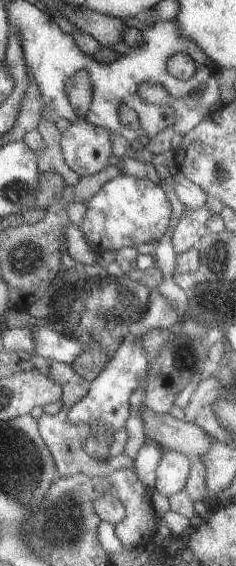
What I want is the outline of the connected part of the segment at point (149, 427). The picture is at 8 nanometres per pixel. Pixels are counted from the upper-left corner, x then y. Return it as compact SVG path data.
M142 406L144 434L148 441L155 442L163 451L174 450L186 456L204 457L210 447L210 436L203 428L172 417L170 413L158 415Z

